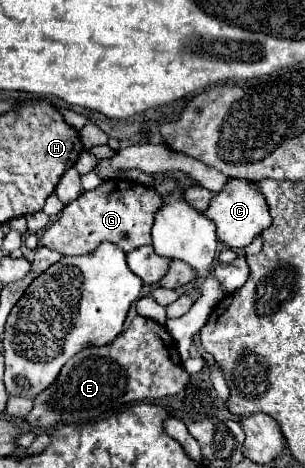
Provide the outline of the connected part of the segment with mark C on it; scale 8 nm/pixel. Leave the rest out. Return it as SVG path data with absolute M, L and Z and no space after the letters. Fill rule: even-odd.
M231 179L223 191L213 195L211 205L205 211L205 217L215 223L217 237L229 249L243 249L245 245L249 245L255 237L259 237L271 225L271 215L269 215L269 209L267 209L263 195L257 193L253 183L235 181L235 179Z

